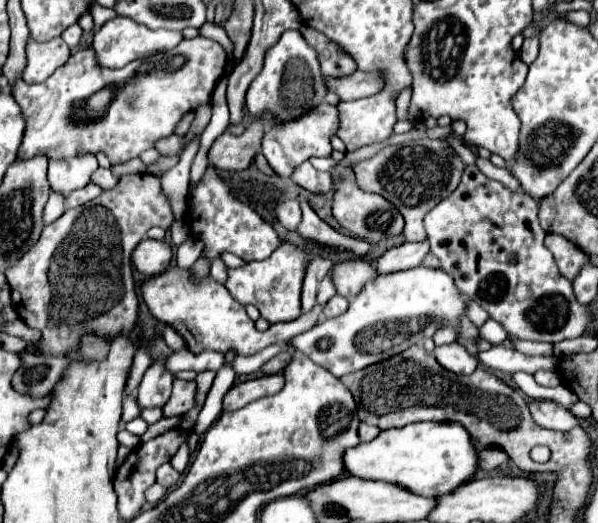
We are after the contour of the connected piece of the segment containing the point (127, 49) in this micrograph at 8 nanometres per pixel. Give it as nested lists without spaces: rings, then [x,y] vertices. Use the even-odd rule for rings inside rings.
[[[114,17],[114,19],[110,19],[108,23],[104,23],[94,33],[92,49],[96,53],[96,63],[100,63],[100,67],[118,69],[118,67],[124,67],[130,61],[136,61],[136,59],[144,59],[148,55],[170,51],[180,41],[182,41],[182,33],[180,31],[166,31],[166,29],[152,31],[152,29],[148,29],[144,25],[138,25],[138,23],[130,21],[128,17]]]

